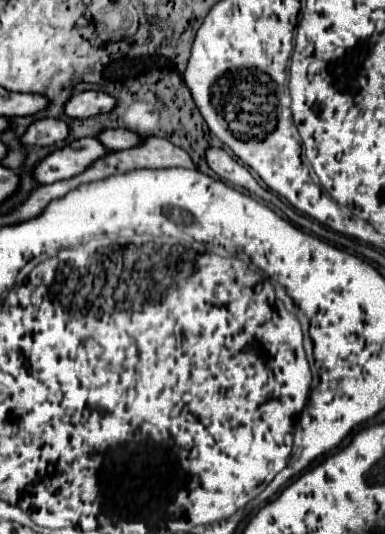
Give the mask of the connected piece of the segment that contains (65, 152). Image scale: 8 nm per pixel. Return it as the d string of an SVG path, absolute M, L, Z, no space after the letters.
M77 139L45 157L35 169L35 179L39 183L53 183L75 177L81 169L87 169L93 161L97 161L97 157L105 157L109 151L111 149L101 145L97 139Z

